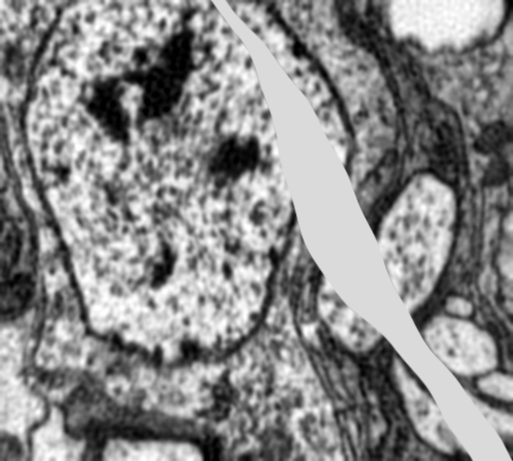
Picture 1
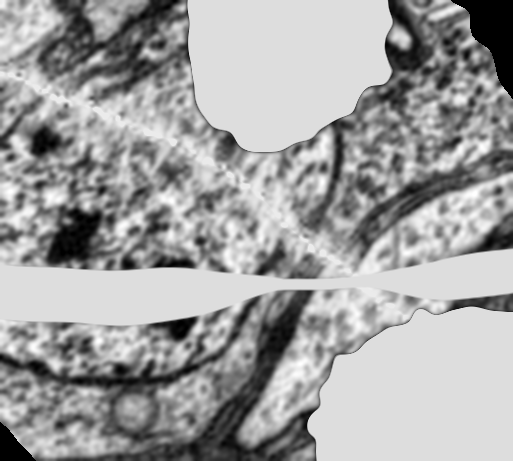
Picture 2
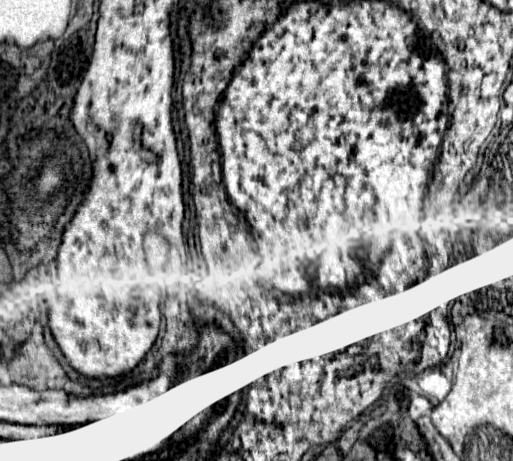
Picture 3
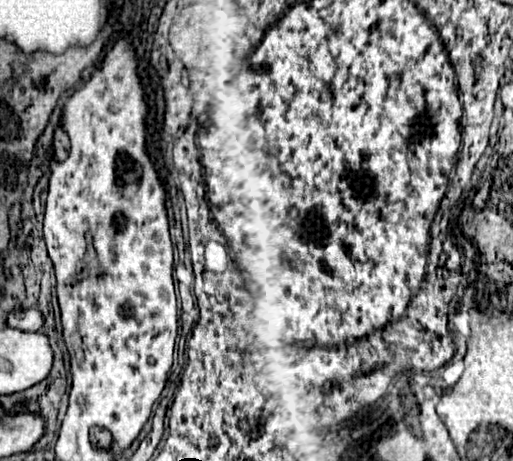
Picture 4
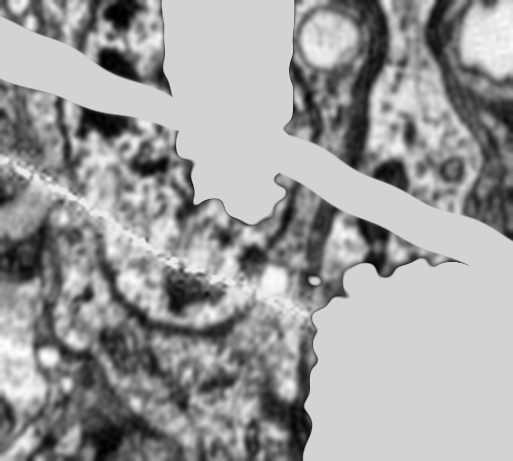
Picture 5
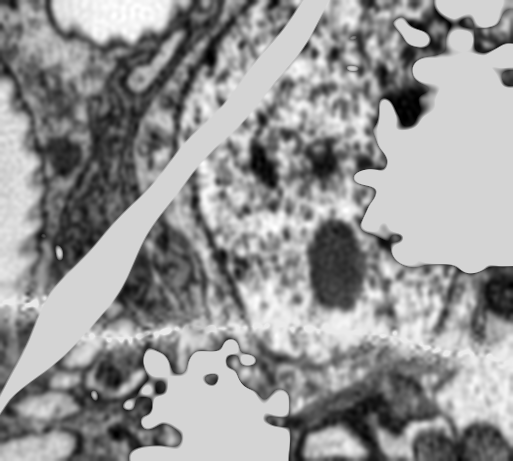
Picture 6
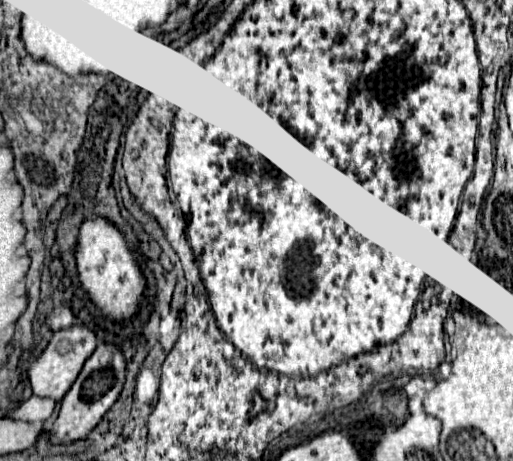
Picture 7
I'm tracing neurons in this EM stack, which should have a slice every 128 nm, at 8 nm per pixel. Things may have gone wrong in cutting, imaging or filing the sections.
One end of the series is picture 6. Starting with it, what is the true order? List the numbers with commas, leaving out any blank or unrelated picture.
6, 7, 1, 2, 4, 5, 3

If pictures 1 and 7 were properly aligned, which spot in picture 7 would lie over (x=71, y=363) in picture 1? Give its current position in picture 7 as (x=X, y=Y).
(x=408, y=362)

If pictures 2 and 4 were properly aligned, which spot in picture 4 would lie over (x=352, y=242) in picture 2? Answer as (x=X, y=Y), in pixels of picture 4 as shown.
(x=190, y=283)

